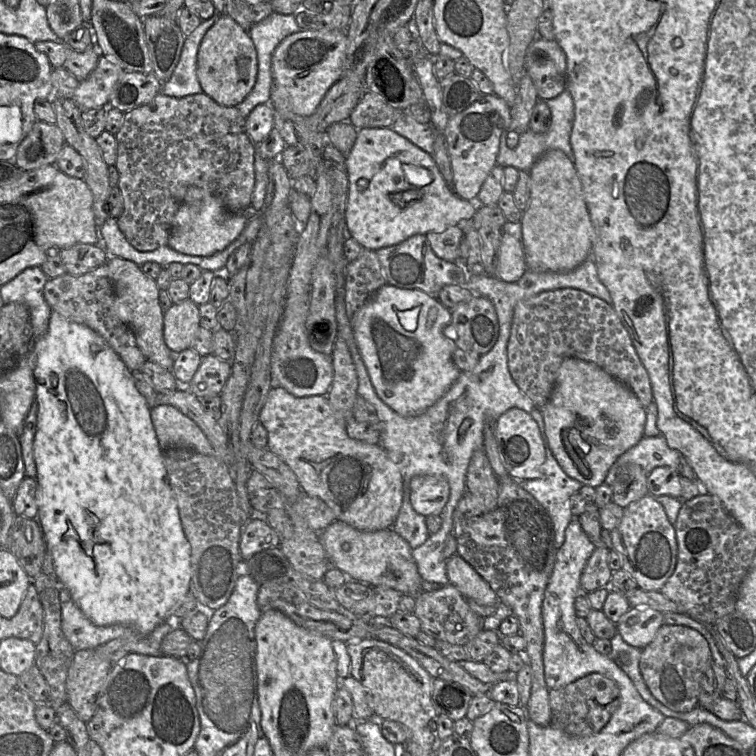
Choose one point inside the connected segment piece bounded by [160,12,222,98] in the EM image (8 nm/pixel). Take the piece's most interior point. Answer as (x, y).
(183, 82)

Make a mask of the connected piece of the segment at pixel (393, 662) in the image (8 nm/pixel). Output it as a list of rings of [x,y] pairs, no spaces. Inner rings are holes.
[[[365,638],[347,643],[347,653],[350,657],[350,676],[371,692],[374,715],[379,720],[391,720],[403,724],[409,731],[410,739],[421,746],[435,749],[439,741],[436,736],[437,714],[432,701],[433,678],[429,673],[403,650],[376,638]]]

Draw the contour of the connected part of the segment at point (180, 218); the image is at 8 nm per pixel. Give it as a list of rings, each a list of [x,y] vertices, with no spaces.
[[[190,186],[173,219],[167,246],[182,254],[210,256],[232,243],[247,222],[248,213],[230,212],[207,190]]]

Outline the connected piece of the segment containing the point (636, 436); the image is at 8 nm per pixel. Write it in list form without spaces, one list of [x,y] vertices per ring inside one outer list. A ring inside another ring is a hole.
[[[575,357],[563,360],[549,400],[538,409],[543,415],[545,433],[558,464],[567,475],[583,485],[596,488],[604,483],[609,469],[619,456],[635,446],[644,436],[646,408],[633,391],[598,365]]]

